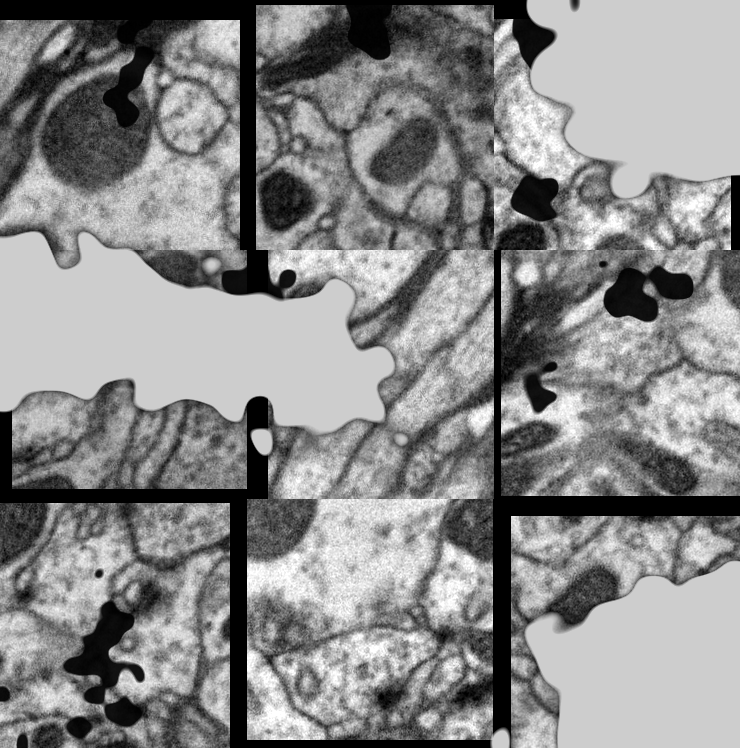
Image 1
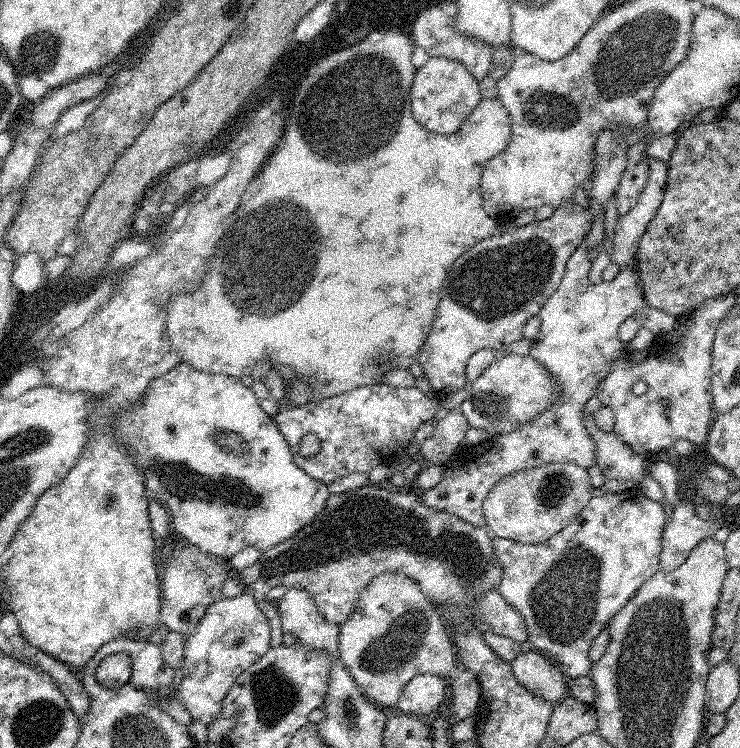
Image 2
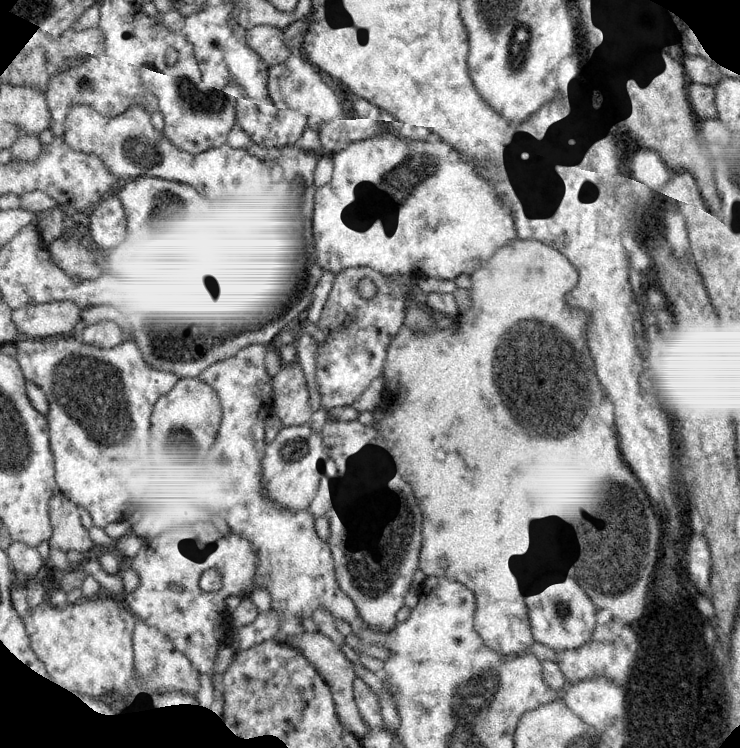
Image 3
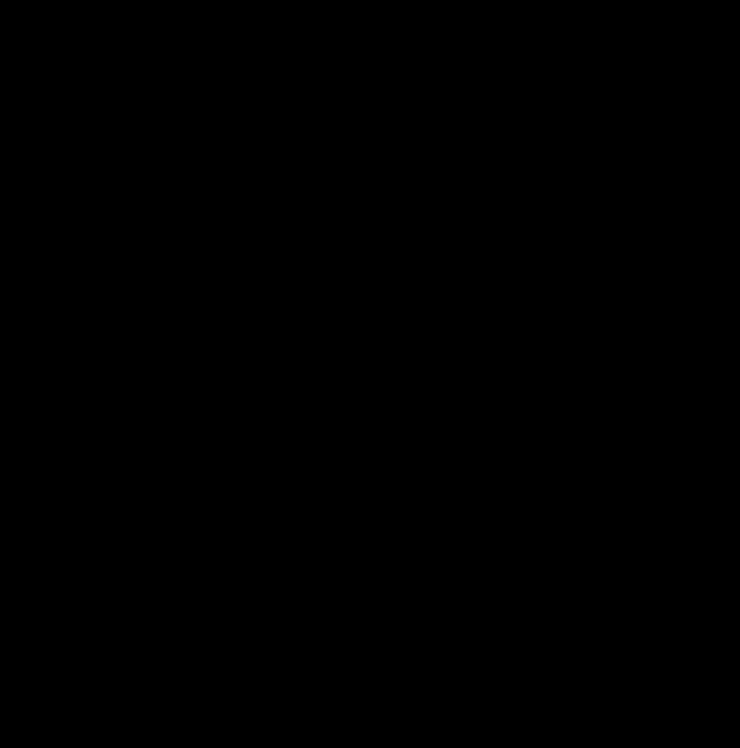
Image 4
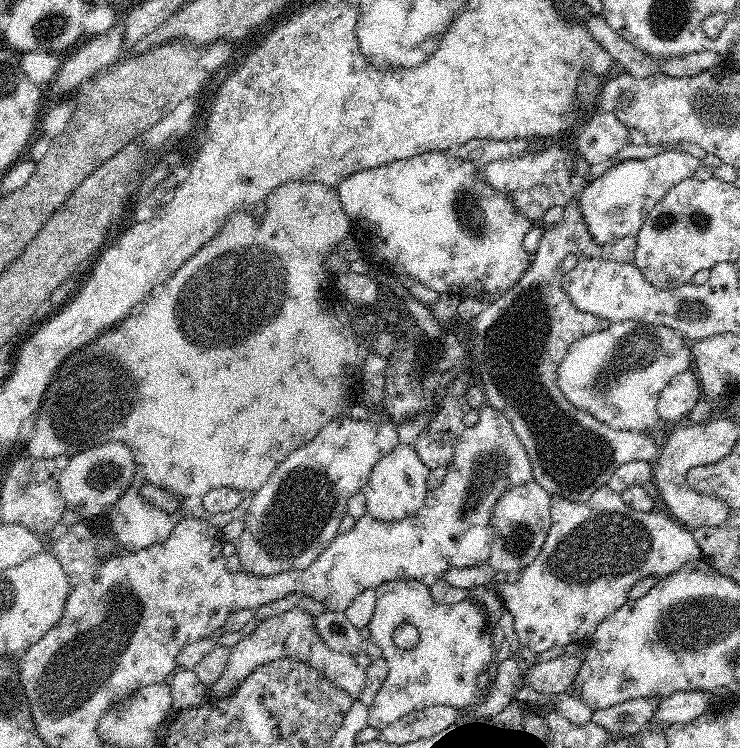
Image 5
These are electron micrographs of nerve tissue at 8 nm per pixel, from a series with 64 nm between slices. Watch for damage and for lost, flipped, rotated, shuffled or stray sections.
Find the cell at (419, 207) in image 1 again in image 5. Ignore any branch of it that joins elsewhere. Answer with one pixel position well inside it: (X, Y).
(677, 402)

